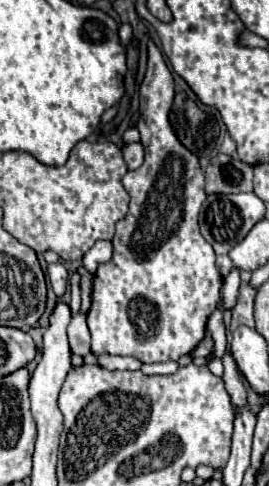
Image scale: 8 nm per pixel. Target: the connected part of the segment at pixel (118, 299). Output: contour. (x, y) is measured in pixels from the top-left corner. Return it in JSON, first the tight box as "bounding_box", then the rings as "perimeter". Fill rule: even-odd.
{"bounding_box":[87,41,221,363],"perimeter":[[[151,41],[149,43],[149,65],[147,65],[147,75],[141,83],[141,89],[139,89],[139,99],[141,99],[141,117],[139,117],[139,123],[137,123],[137,129],[141,133],[141,143],[145,147],[145,163],[135,169],[135,171],[127,171],[125,177],[123,177],[123,187],[127,189],[127,193],[131,195],[131,205],[129,205],[129,213],[125,219],[121,219],[117,223],[117,231],[115,231],[115,237],[113,237],[113,257],[99,265],[97,271],[95,271],[95,279],[93,279],[93,293],[91,293],[91,309],[87,313],[87,325],[89,325],[89,331],[91,331],[91,351],[95,355],[99,353],[109,353],[109,355],[131,355],[131,357],[137,357],[139,361],[143,363],[161,363],[161,361],[177,361],[181,355],[185,353],[191,353],[199,341],[205,337],[205,325],[207,325],[207,319],[209,315],[217,309],[219,305],[219,295],[221,295],[221,275],[215,267],[215,251],[213,247],[203,239],[201,231],[199,231],[199,223],[197,223],[197,215],[199,215],[199,207],[201,203],[205,201],[205,177],[201,173],[201,165],[199,165],[199,157],[195,153],[191,153],[187,147],[181,145],[181,141],[177,139],[175,131],[171,129],[171,123],[169,123],[169,109],[171,109],[171,103],[173,103],[173,77],[171,77],[171,71],[167,69],[165,61],[163,61],[163,55],[161,51],[155,47],[155,43]]]}

